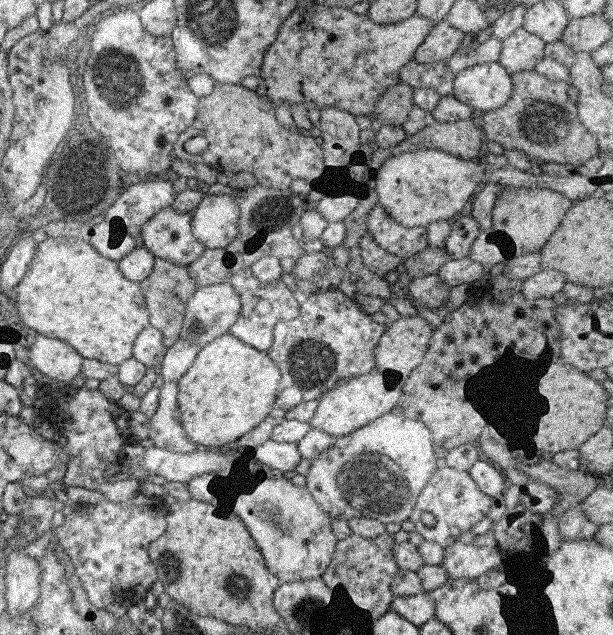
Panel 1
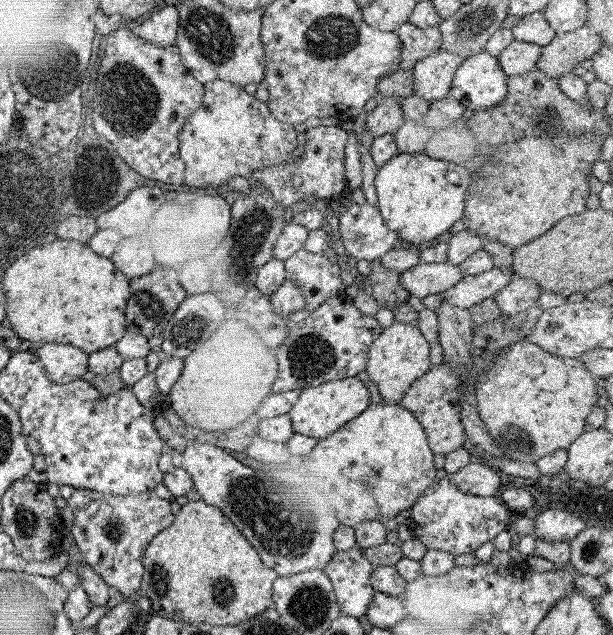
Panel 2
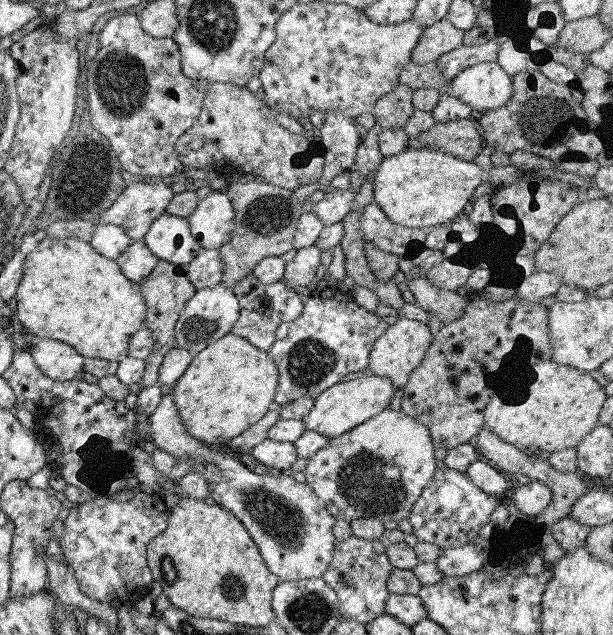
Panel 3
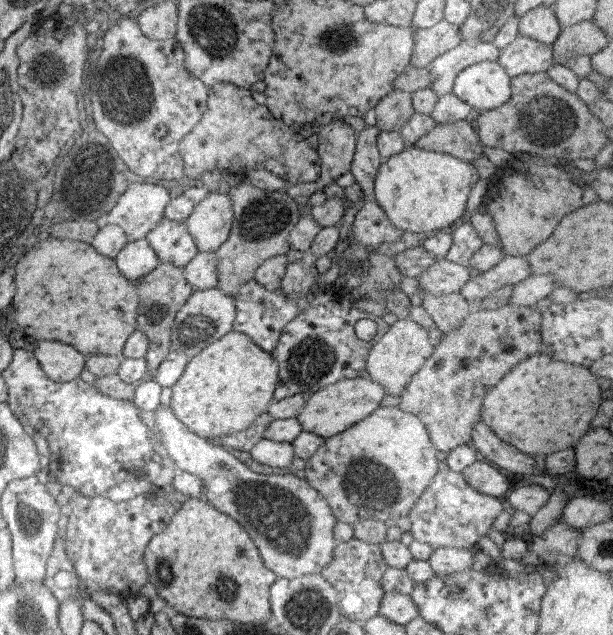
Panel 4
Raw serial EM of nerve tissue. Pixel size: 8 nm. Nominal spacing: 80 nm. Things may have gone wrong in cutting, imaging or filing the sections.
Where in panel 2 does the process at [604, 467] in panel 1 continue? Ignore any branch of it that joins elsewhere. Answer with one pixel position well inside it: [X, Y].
[594, 458]

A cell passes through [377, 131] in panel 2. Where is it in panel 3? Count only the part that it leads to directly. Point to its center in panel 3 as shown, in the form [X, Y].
[399, 101]

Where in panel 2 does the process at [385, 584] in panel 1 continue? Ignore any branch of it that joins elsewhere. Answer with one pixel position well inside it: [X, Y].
[350, 571]

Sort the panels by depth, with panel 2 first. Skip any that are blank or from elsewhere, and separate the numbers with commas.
2, 4, 3, 1

